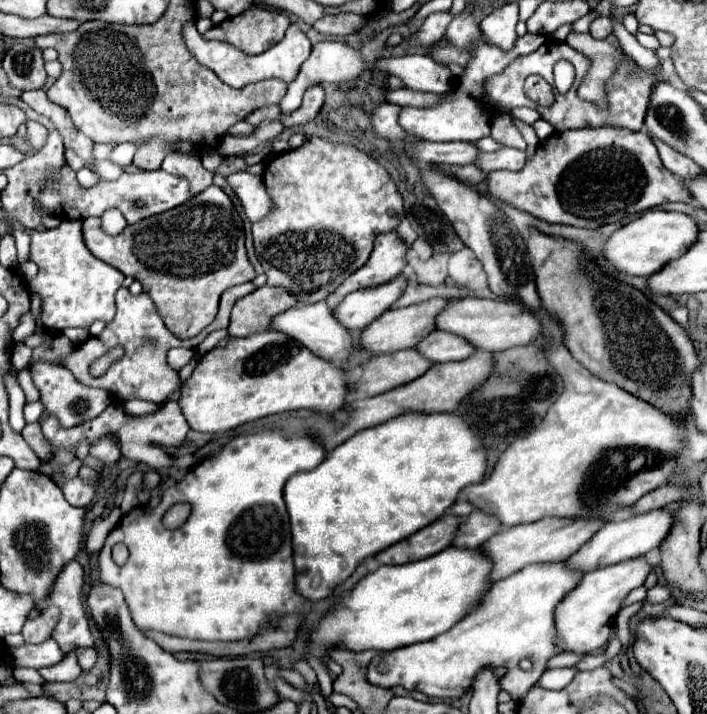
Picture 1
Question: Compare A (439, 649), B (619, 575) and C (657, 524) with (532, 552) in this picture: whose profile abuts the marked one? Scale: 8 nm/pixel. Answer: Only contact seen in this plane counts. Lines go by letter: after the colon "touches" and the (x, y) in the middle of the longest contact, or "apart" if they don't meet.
A: touches (529, 565)
B: apart
C: touches (585, 541)

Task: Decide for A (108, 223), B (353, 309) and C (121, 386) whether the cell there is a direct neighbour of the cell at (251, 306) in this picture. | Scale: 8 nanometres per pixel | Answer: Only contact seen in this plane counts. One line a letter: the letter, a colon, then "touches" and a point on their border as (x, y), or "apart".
A: apart
B: apart
C: touches (234, 304)

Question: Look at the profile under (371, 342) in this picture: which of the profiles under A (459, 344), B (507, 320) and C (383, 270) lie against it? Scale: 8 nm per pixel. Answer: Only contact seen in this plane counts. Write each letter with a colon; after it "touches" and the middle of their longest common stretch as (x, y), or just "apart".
A: touches (424, 337)
B: touches (436, 315)
C: apart

